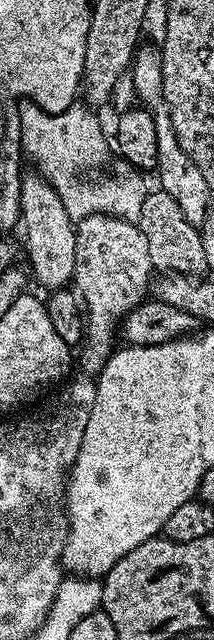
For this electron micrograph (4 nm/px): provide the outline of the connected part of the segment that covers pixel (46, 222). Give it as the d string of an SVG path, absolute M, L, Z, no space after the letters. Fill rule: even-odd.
M41 174L23 175L20 186L20 232L26 235L26 256L34 276L46 290L65 288L76 270L76 224L71 220L60 194Z

